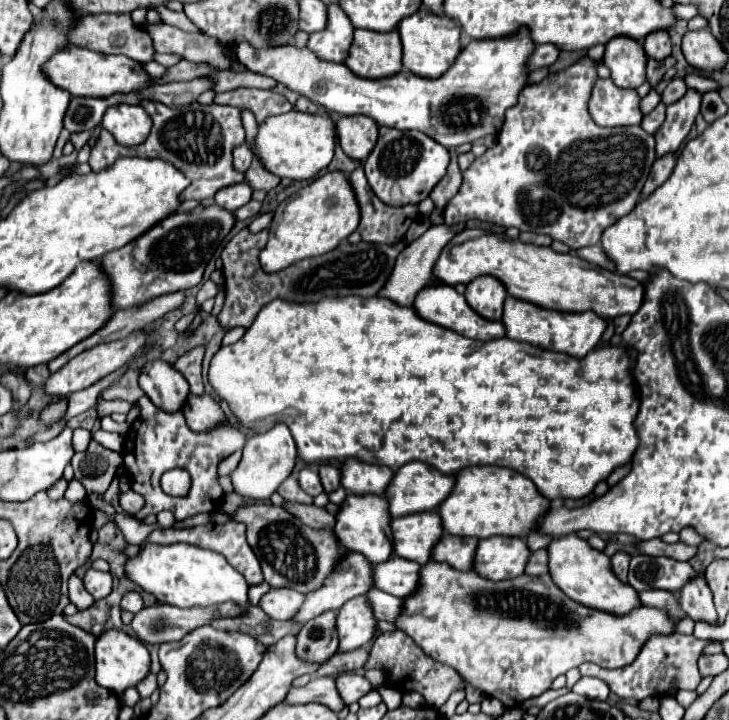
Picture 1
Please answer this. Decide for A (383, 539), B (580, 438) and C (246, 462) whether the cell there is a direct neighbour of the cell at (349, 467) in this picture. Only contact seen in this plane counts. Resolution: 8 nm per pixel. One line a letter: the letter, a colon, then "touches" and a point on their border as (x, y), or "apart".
A: touches (365, 494)
B: touches (369, 462)
C: apart

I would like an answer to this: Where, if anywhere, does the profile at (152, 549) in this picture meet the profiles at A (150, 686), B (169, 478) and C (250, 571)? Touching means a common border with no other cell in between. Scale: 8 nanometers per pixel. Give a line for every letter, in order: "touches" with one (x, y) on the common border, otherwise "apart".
A: apart
B: apart
C: touches (209, 550)

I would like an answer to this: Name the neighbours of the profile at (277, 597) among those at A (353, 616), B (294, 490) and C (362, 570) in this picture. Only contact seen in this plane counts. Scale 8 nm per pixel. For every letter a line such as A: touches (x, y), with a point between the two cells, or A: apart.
A: apart
B: apart
C: touches (300, 608)

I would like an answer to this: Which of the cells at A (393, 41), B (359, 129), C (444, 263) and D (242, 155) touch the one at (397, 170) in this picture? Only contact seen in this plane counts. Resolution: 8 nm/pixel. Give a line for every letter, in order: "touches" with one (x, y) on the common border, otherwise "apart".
A: apart
B: touches (374, 146)
C: apart
D: apart

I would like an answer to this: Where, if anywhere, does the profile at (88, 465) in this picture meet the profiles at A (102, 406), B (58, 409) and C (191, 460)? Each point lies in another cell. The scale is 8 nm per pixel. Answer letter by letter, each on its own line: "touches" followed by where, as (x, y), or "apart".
A: apart
B: apart
C: touches (122, 459)

